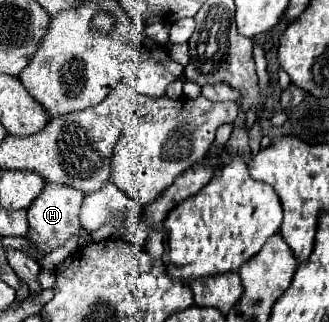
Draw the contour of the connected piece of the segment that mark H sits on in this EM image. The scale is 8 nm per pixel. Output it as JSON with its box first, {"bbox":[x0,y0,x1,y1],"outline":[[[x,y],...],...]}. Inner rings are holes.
{"bbox":[26,184,84,254],"outline":[[[46,184],[40,192],[40,196],[30,204],[28,208],[28,234],[26,240],[30,242],[32,248],[36,248],[42,254],[48,254],[60,246],[66,244],[72,236],[80,232],[80,204],[82,204],[84,194],[80,190],[72,190],[68,186],[56,186],[56,184]]]}

